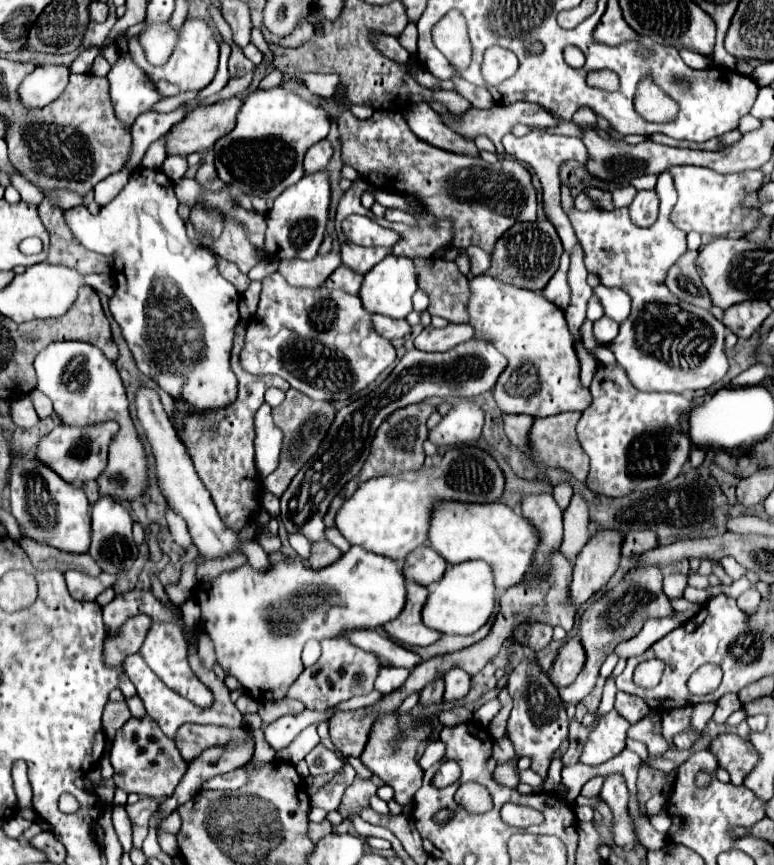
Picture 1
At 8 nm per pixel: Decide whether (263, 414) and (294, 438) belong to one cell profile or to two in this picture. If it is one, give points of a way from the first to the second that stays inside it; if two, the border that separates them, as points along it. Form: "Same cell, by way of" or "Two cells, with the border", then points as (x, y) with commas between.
Two cells, with the border (263, 480), (267, 478), (267, 476), (270, 476), (277, 469), (277, 466), (280, 462), (284, 442), (283, 431), (275, 424), (272, 415), (272, 409)

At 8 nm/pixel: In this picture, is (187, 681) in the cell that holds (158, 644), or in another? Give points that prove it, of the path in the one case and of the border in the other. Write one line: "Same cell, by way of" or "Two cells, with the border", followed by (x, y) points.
Same cell, by way of (164, 672), (174, 681)

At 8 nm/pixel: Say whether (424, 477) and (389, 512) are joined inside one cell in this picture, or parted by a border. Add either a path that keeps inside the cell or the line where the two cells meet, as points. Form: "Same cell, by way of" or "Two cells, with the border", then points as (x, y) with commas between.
Same cell, by way of (403, 490)

